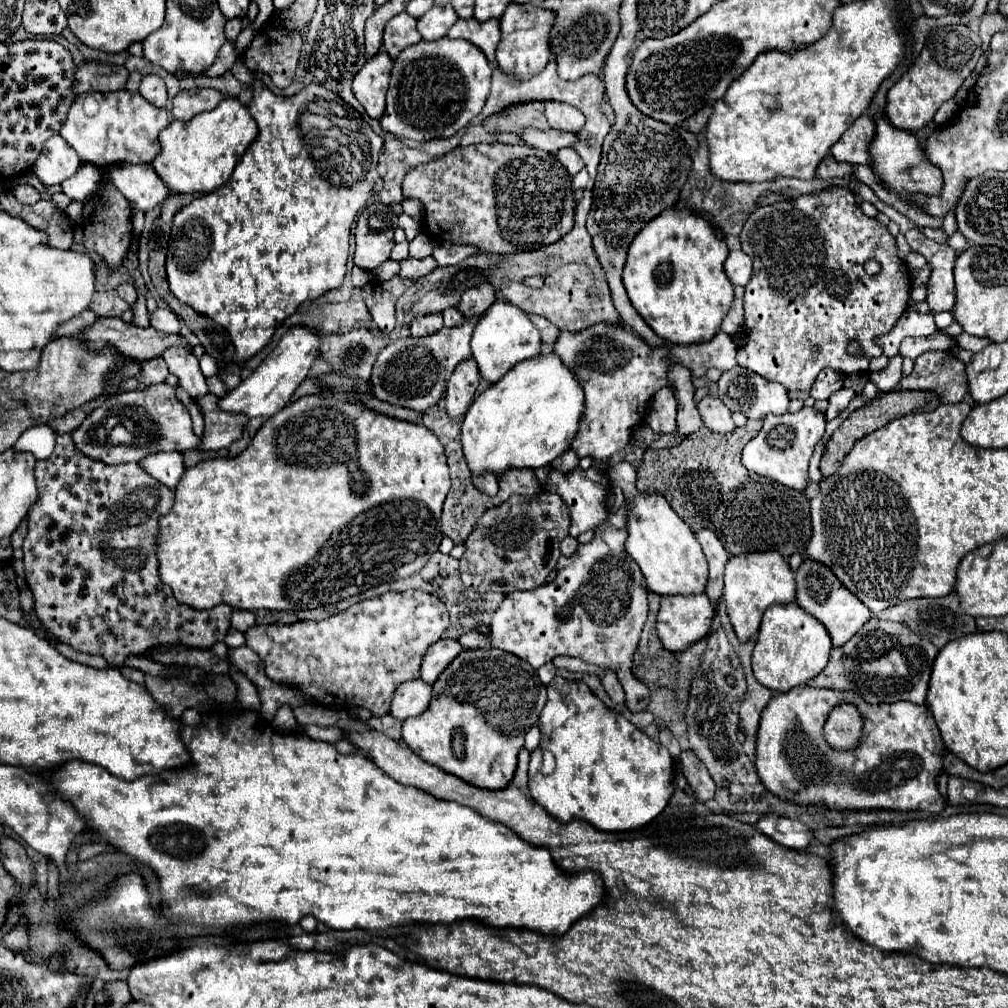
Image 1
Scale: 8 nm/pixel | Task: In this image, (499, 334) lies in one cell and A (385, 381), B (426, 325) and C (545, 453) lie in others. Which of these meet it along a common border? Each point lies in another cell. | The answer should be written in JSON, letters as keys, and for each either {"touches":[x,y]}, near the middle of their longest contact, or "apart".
{"A":{"touches":[471,337]},"B":"apart","C":{"touches":[514,365]}}

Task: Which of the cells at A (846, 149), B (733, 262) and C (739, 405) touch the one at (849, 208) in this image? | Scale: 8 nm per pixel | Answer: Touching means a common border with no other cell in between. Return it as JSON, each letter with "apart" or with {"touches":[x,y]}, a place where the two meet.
{"A":"apart","B":{"touches":[751,265]},"C":{"touches":[763,376]}}

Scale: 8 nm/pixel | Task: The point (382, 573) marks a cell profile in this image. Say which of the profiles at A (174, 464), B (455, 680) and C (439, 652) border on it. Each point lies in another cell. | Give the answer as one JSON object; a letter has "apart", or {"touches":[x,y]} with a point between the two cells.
{"A":{"touches":[181,478]},"B":"apart","C":"apart"}

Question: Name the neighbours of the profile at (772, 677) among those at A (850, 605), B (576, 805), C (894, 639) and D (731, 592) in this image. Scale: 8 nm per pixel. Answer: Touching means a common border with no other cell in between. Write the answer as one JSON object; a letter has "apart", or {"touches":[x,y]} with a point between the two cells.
{"A":{"touches":[817,620]},"B":"apart","C":{"touches":[823,668]},"D":{"touches":[764,613]}}

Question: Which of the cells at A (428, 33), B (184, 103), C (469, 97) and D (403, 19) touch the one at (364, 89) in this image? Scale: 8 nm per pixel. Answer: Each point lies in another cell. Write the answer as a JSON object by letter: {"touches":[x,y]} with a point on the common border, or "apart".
{"A":"apart","B":"apart","C":{"touches":[387,90]},"D":{"touches":[388,54]}}

